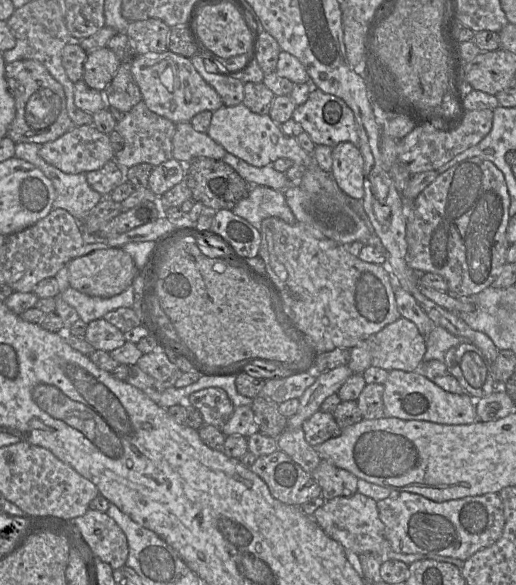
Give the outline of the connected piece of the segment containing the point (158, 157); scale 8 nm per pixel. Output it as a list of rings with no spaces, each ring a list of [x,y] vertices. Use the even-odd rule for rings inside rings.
[[[141,100],[115,125],[115,130],[124,139],[124,147],[115,154],[114,160],[123,169],[128,169],[139,163],[149,163],[155,167],[173,158],[172,139],[175,126],[176,123],[152,112]]]

